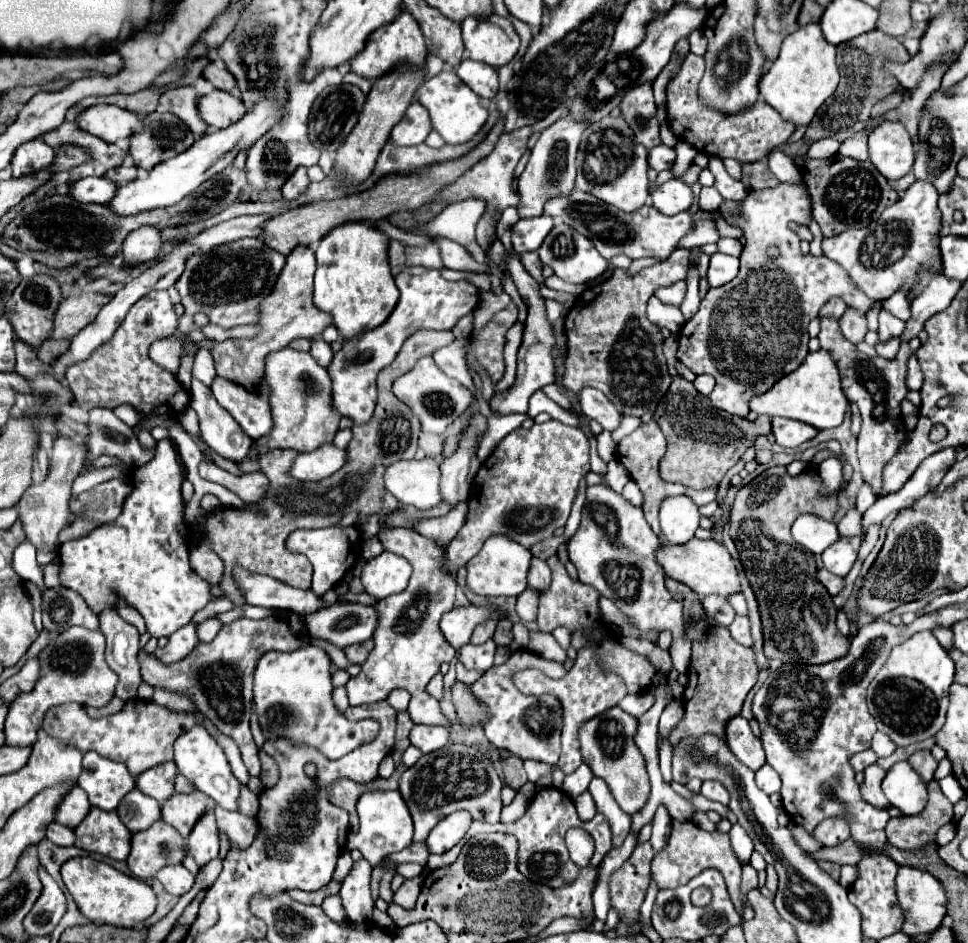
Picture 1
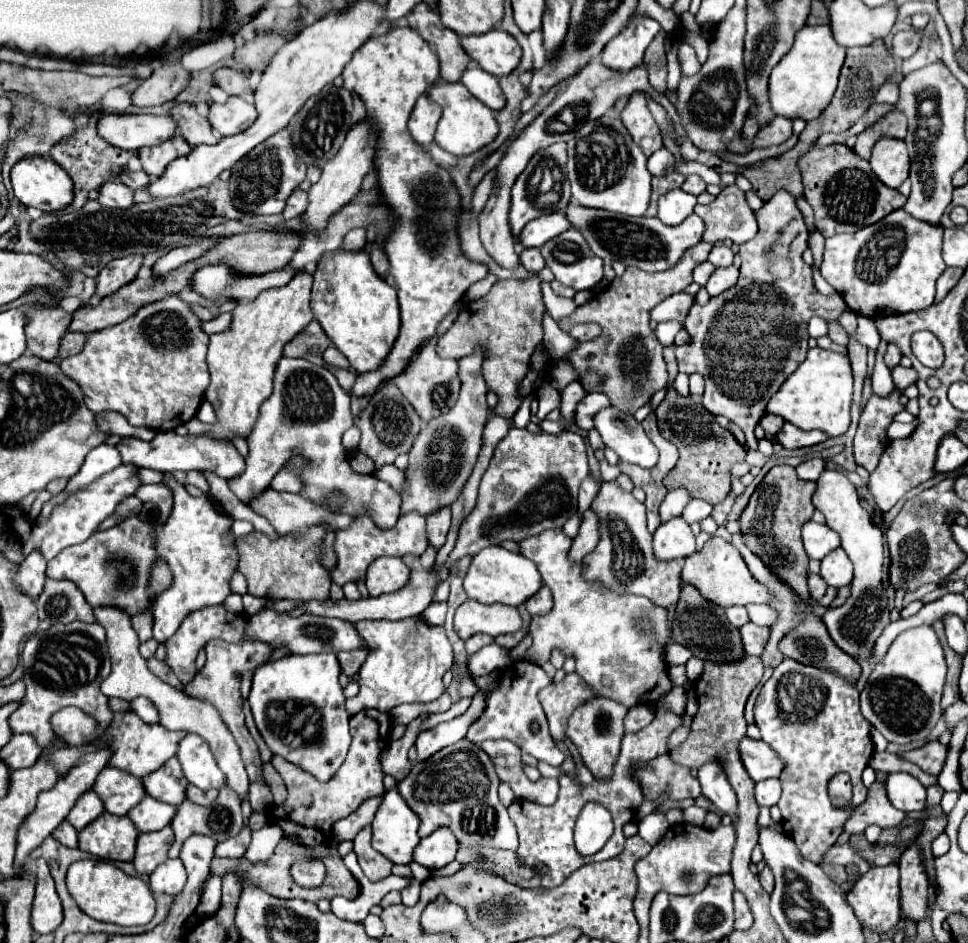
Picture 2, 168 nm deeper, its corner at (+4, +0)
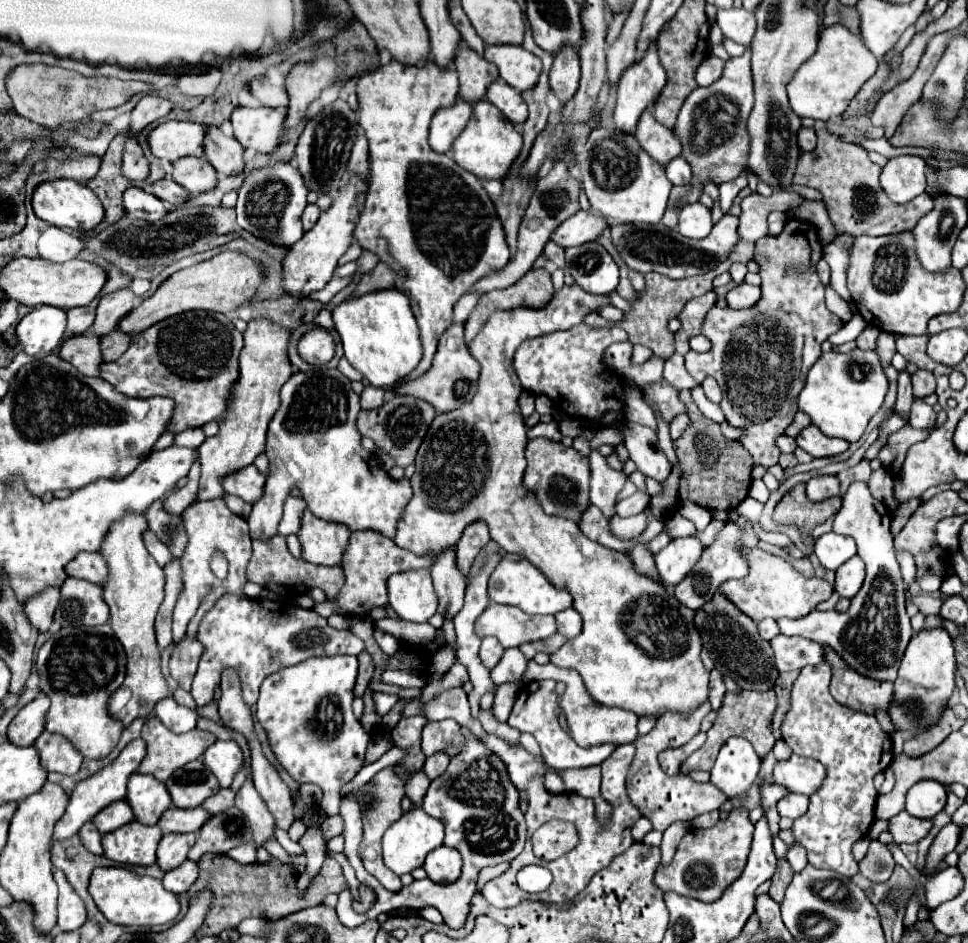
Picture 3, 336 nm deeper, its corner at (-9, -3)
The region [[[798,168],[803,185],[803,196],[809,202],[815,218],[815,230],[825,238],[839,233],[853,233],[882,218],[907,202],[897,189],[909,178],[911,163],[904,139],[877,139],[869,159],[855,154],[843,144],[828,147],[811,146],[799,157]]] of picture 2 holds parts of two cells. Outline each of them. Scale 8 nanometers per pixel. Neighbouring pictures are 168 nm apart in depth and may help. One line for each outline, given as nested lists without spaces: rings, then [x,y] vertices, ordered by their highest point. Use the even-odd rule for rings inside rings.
[[[882,137],[877,139],[869,156],[869,164],[878,179],[888,188],[898,187],[909,178],[911,163],[904,139]]]
[[[843,144],[828,147],[811,146],[799,157],[798,168],[803,185],[803,196],[809,202],[815,218],[815,230],[825,238],[839,233],[853,233],[882,218],[907,202],[897,189],[888,188],[872,171],[869,159],[855,154]]]

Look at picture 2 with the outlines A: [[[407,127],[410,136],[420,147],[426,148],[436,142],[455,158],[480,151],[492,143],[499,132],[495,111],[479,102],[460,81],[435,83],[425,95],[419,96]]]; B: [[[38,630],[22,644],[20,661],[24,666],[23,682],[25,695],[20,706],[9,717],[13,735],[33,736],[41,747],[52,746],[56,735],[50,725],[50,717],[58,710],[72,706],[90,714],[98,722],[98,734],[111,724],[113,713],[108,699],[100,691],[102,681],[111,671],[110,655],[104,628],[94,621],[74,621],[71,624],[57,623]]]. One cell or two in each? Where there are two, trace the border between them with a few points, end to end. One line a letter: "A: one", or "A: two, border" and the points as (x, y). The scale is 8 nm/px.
A: two, border (424, 95), (433, 101), (441, 111), (435, 128), (434, 141)
B: one

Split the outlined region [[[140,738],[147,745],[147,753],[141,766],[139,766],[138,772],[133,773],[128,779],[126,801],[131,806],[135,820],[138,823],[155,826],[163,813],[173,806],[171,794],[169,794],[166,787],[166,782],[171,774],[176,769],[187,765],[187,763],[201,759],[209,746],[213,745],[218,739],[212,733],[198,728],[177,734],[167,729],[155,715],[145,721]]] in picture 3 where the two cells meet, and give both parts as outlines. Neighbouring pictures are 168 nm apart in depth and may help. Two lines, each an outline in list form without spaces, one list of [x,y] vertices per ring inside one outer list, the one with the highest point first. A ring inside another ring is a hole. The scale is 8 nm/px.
[[[155,715],[145,721],[140,738],[147,745],[147,753],[145,754],[145,758],[143,758],[141,766],[139,766],[138,773],[151,774],[162,782],[167,782],[176,769],[184,767],[191,761],[201,759],[209,746],[218,740],[212,733],[198,728],[193,728],[193,730],[186,733],[177,734],[167,729]]]
[[[135,772],[128,779],[126,801],[135,820],[148,826],[157,825],[159,818],[173,806],[166,782],[151,774]]]

